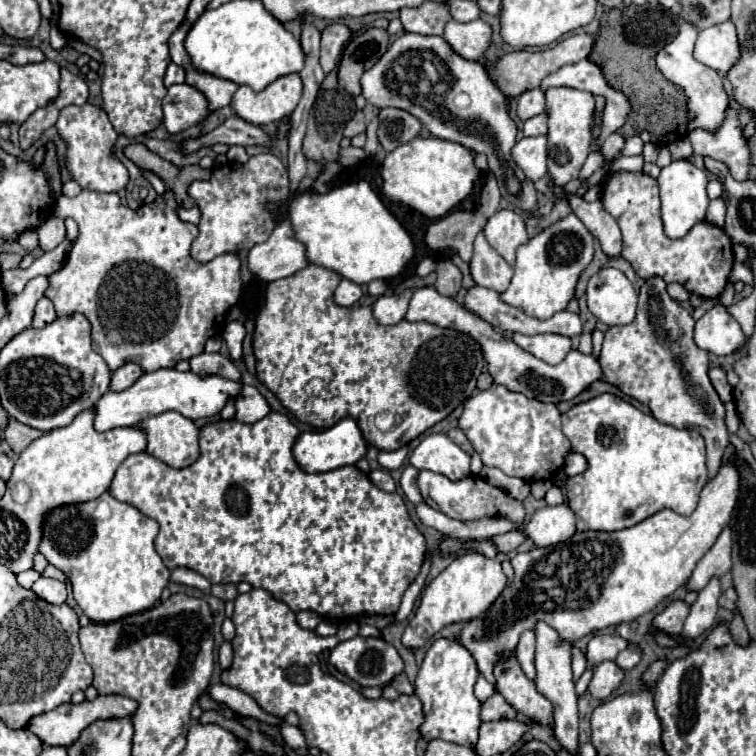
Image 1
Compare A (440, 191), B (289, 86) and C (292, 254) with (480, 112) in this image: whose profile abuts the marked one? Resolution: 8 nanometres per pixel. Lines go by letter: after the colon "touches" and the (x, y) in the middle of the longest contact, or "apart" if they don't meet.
A: touches (452, 141)
B: apart
C: apart

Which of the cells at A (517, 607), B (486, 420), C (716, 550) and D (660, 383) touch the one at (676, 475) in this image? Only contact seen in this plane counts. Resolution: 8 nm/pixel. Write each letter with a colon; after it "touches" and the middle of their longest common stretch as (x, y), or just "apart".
A: touches (651, 515)
B: touches (565, 434)
C: apart
D: touches (688, 429)

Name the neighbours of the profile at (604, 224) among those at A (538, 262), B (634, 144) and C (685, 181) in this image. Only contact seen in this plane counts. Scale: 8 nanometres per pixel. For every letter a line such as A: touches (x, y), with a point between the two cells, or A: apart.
A: touches (584, 224)
B: apart
C: apart

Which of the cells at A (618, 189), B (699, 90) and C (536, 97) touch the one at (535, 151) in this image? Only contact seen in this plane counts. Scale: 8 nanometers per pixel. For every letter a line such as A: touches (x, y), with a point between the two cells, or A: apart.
A: apart
B: apart
C: apart

